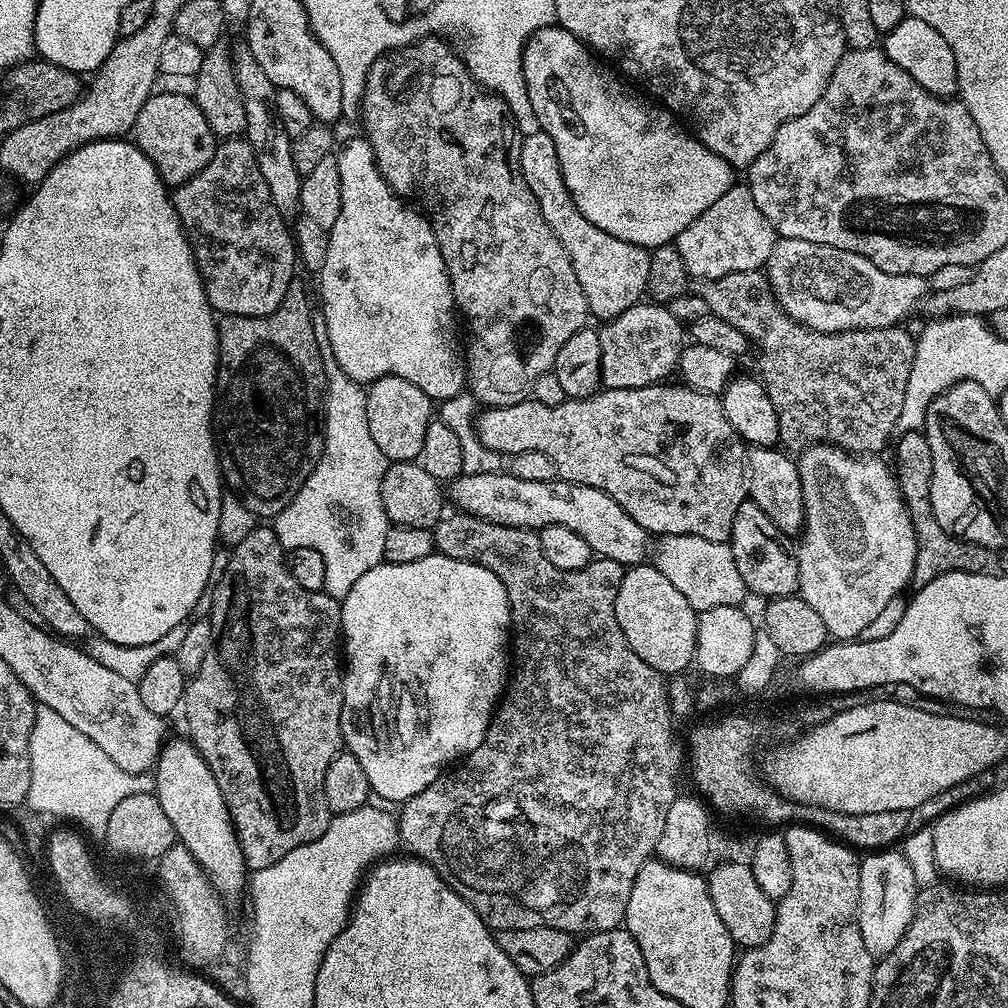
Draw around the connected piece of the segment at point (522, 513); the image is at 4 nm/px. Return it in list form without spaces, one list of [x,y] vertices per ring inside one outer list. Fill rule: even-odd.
[[[497,470],[494,472],[474,472],[459,476],[450,484],[450,500],[457,504],[461,513],[477,516],[483,520],[489,520],[502,526],[511,528],[530,528],[539,530],[550,526],[566,526],[566,530],[574,530],[574,534],[579,534],[590,545],[593,557],[613,560],[625,566],[635,566],[643,564],[649,559],[650,544],[648,540],[650,534],[610,494],[602,490],[594,490],[594,486],[582,486],[581,484],[572,484],[569,480],[547,480],[546,482],[526,482],[526,478],[518,478],[512,475],[508,470]]]

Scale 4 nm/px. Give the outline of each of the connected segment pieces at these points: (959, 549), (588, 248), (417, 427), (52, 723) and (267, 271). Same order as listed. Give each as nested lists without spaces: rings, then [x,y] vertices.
[[[923,431],[900,432],[895,444],[896,485],[900,488],[916,535],[916,557],[911,583],[916,588],[921,588],[947,572],[988,572],[990,568],[988,566],[989,549],[950,535],[946,530],[942,530],[942,526],[938,526],[938,518],[934,518],[934,510],[930,502],[930,482],[934,474],[934,458],[930,454],[930,442],[924,437]]]
[[[541,130],[521,139],[520,169],[526,186],[530,186],[534,198],[540,203],[542,218],[546,218],[550,230],[554,230],[558,242],[562,242],[568,251],[574,274],[578,274],[578,282],[582,286],[582,294],[586,294],[589,313],[595,319],[597,316],[598,321],[605,322],[641,303],[648,291],[650,278],[649,249],[634,242],[622,242],[622,238],[614,238],[614,234],[598,230],[598,226],[594,226],[594,222],[578,210],[560,173],[558,150],[554,150],[554,138],[550,138],[550,134]]]
[[[383,376],[373,380],[367,385],[366,391],[368,394],[366,398],[366,422],[370,422],[370,434],[374,437],[378,450],[382,450],[382,454],[389,462],[398,460],[419,461],[422,441],[426,439],[426,426],[434,418],[434,412],[432,412],[434,401],[426,394],[422,394],[422,390],[418,390],[418,386],[414,386],[414,382],[406,382],[406,378],[398,378],[397,376]]]
[[[43,706],[36,709],[34,730],[30,734],[30,766],[32,781],[27,807],[44,818],[61,816],[64,820],[73,820],[85,828],[80,827],[85,833],[102,834],[106,822],[110,822],[110,813],[122,798],[156,790],[156,781],[151,775],[123,772],[106,758],[103,750],[90,742],[90,738],[86,738],[86,734],[70,726],[70,722],[54,714],[54,710]]]
[[[233,138],[217,143],[214,158],[206,162],[206,166],[198,174],[194,174],[186,182],[175,185],[170,192],[172,205],[178,214],[180,224],[184,227],[184,235],[188,238],[188,245],[196,259],[196,269],[200,271],[200,278],[204,282],[204,292],[208,296],[208,302],[217,313],[230,316],[268,316],[274,310],[280,308],[284,296],[293,287],[292,275],[298,269],[298,253],[293,233],[290,231],[289,221],[274,206],[270,198],[270,190],[266,187],[266,178],[262,178],[262,170],[258,170],[258,158],[254,158],[254,150],[246,138]]]

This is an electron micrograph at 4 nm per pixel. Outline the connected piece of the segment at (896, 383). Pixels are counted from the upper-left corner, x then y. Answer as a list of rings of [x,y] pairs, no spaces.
[[[763,271],[758,272],[735,272],[726,274],[722,278],[713,280],[696,280],[694,291],[697,296],[701,296],[706,302],[711,315],[722,318],[722,322],[730,322],[734,330],[742,330],[750,342],[754,342],[754,348],[760,351],[760,372],[759,379],[764,385],[764,389],[770,394],[770,402],[774,402],[774,410],[778,414],[778,430],[780,431],[780,444],[785,449],[803,450],[809,448],[811,444],[834,444],[838,448],[853,454],[880,454],[883,453],[884,443],[888,439],[893,439],[897,431],[896,423],[902,414],[902,402],[906,398],[906,382],[910,382],[910,370],[916,357],[916,341],[913,333],[908,333],[904,326],[894,328],[855,328],[849,332],[815,332],[813,328],[808,328],[804,324],[794,322],[794,318],[787,316],[776,303],[772,287],[767,275]]]

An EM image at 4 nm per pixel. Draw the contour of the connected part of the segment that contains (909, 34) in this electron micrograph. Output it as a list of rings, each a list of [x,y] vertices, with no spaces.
[[[905,15],[904,20],[883,37],[882,47],[890,62],[894,62],[894,66],[902,66],[902,70],[922,86],[922,90],[930,90],[930,94],[945,98],[957,95],[960,82],[958,57],[952,49],[952,41],[938,34],[934,24],[922,22],[920,16]]]

